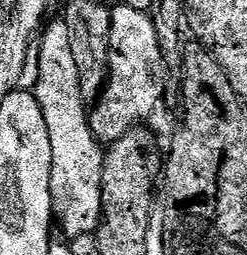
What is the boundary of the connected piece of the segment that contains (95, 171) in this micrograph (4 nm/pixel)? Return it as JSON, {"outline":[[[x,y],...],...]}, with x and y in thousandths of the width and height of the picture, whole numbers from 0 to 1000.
{"outline":[[[247,67],[194,86],[170,110],[150,169],[158,298],[138,373],[182,443],[182,494],[198,506],[198,569],[215,569],[215,678],[206,682],[206,776],[219,824],[255,859],[255,906],[300,925],[312,894],[287,859],[336,827],[336,780],[393,788],[417,722],[421,580],[368,518],[360,435],[320,345],[312,239],[296,239],[296,192],[279,192],[279,98]]]}

